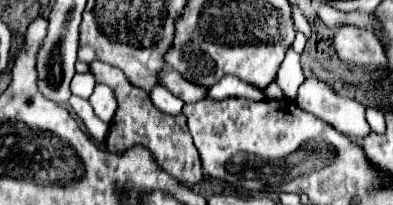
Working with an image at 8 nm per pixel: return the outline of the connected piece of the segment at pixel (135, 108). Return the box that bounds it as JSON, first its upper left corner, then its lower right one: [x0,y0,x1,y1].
[89,61,203,187]

